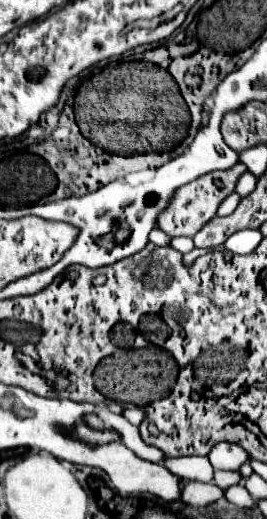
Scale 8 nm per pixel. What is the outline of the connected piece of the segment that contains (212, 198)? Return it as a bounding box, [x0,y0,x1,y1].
[157,172,237,236]

